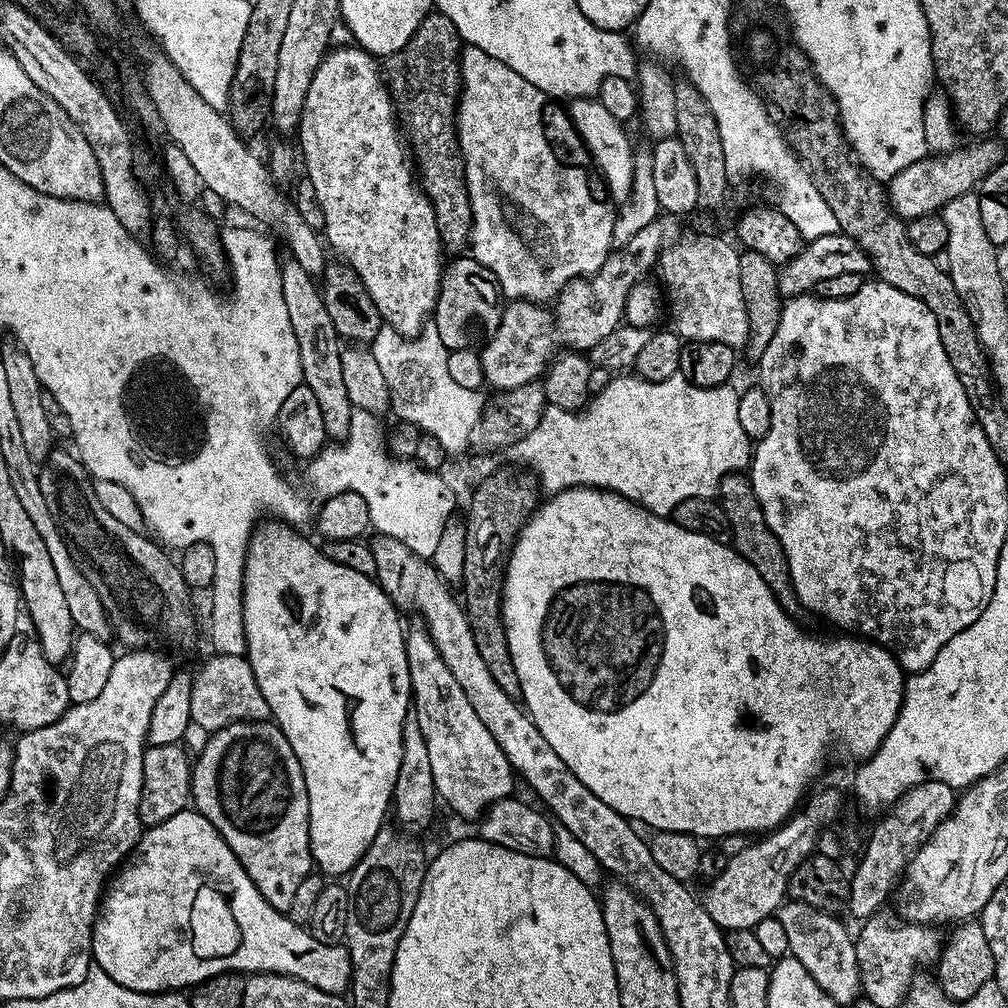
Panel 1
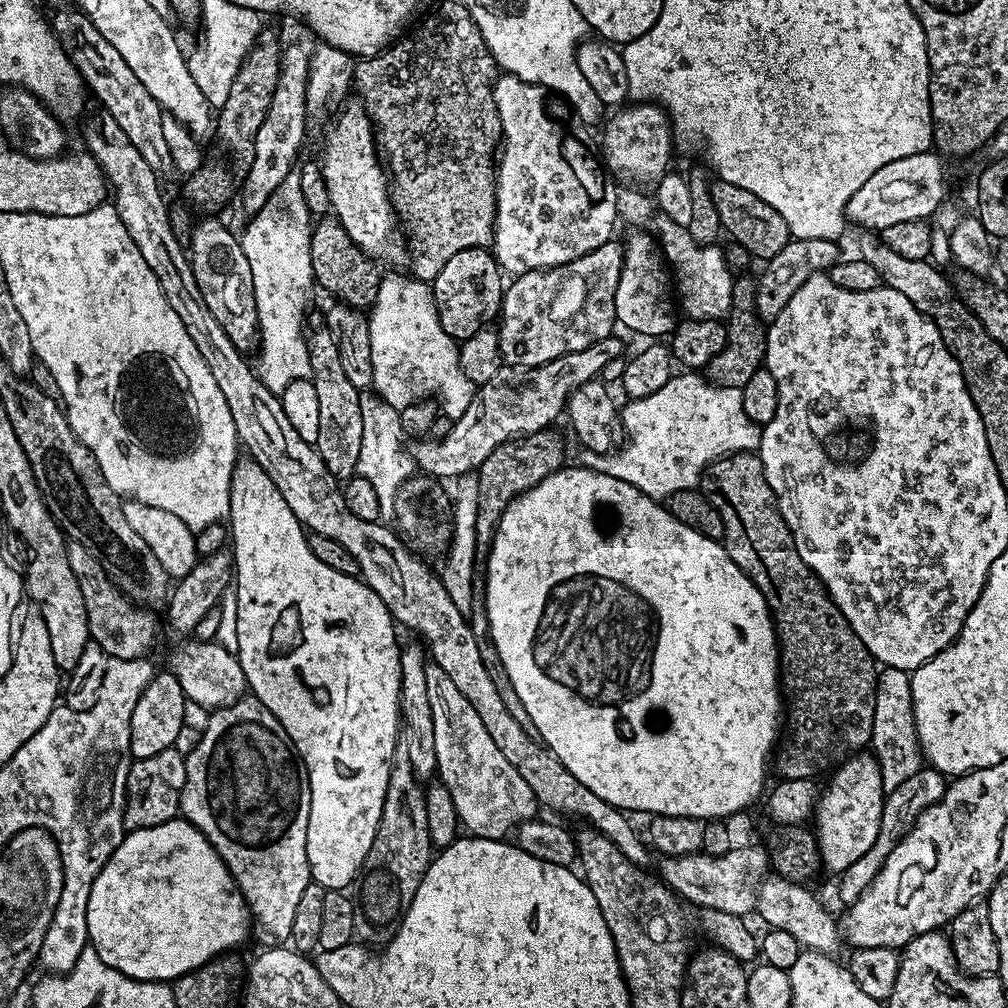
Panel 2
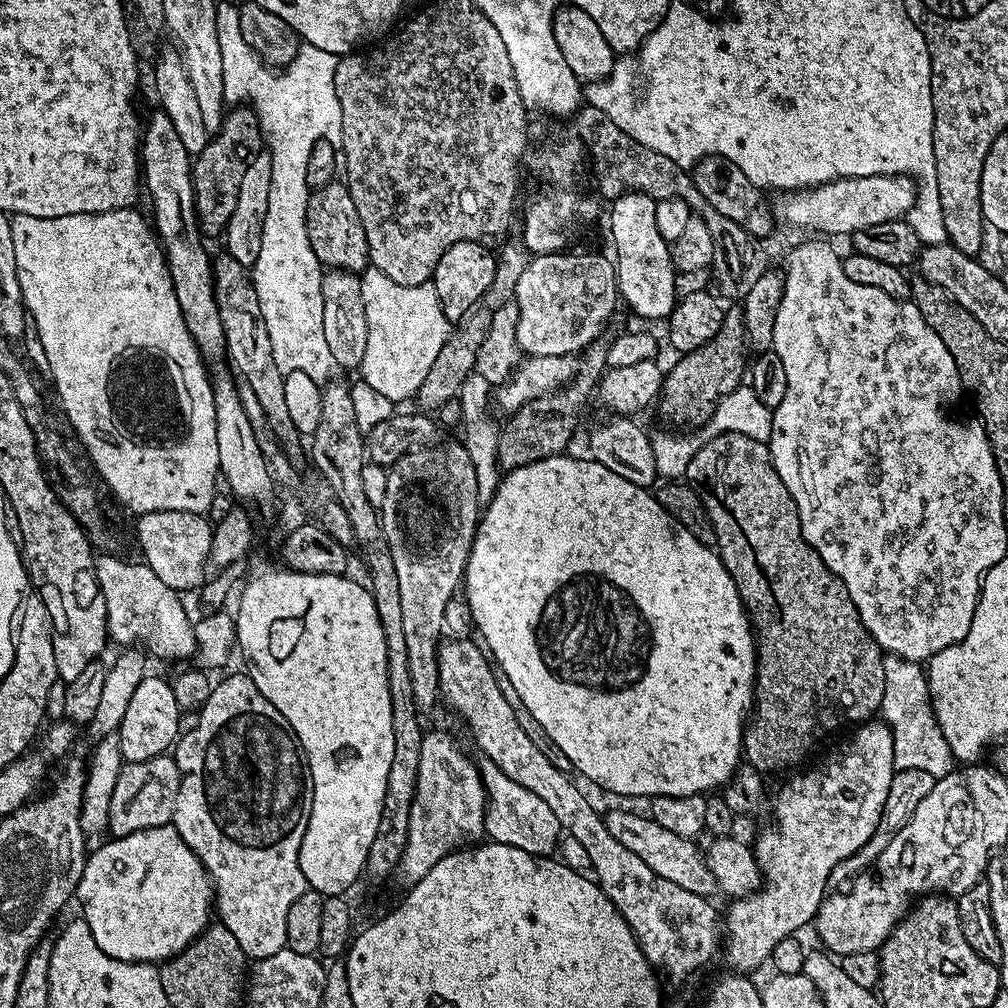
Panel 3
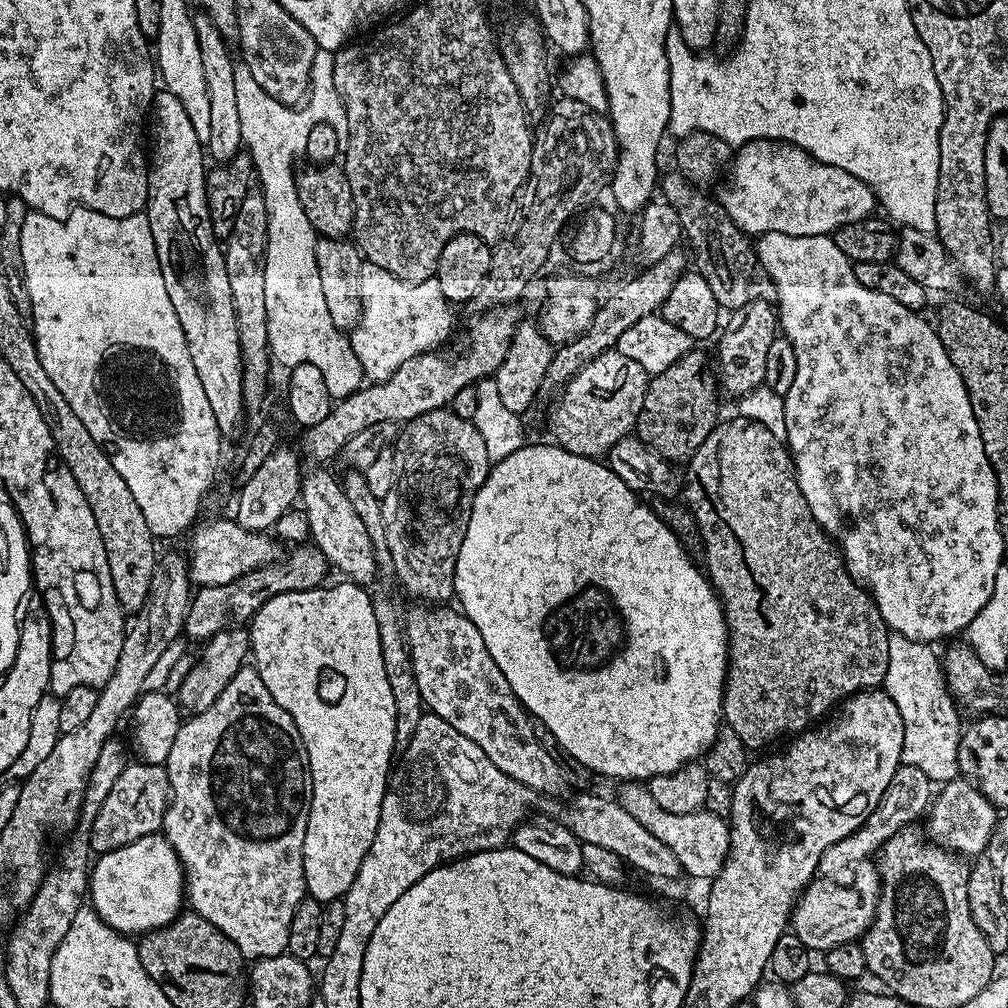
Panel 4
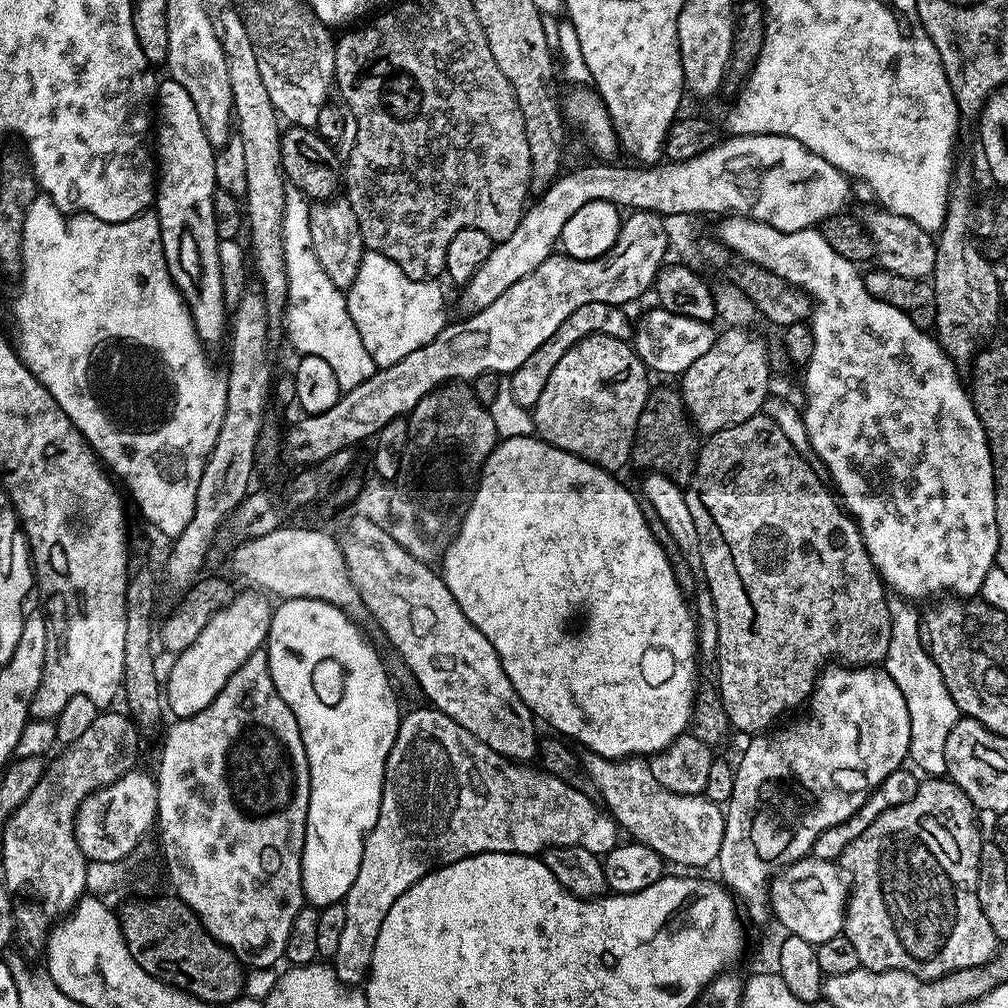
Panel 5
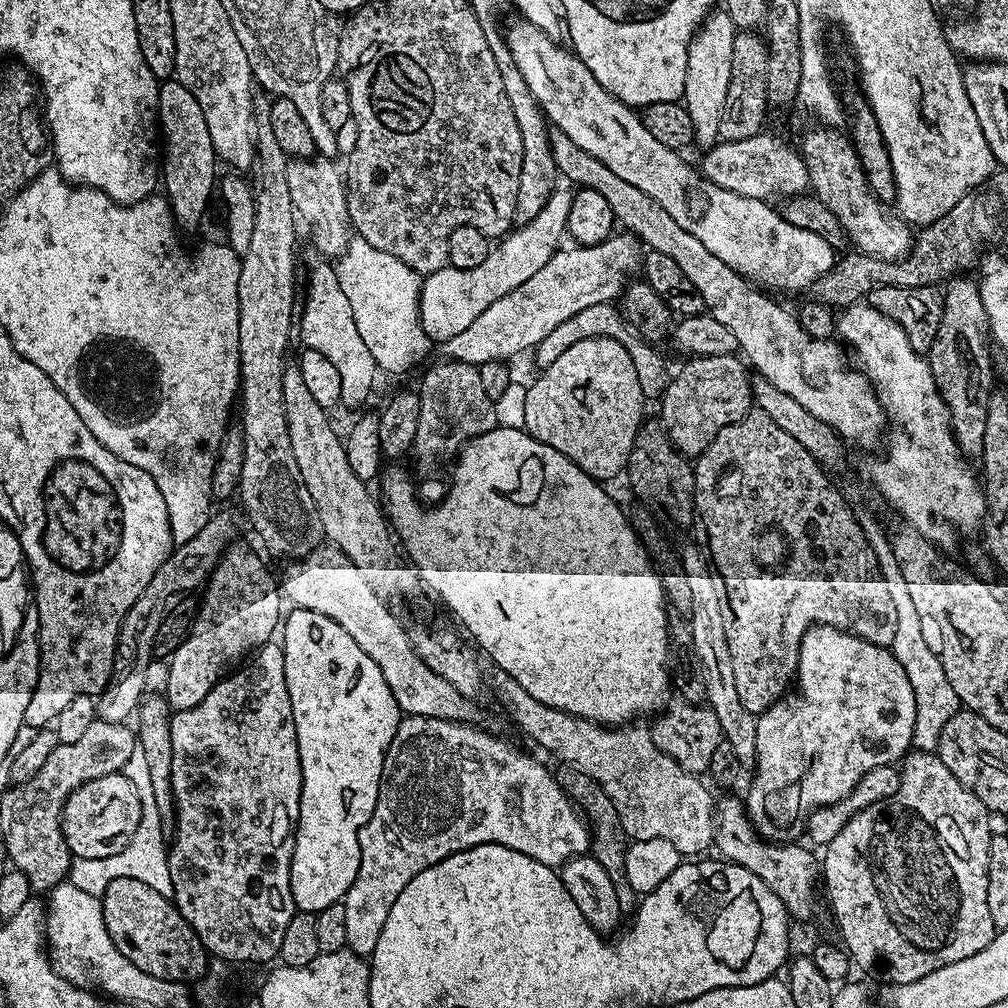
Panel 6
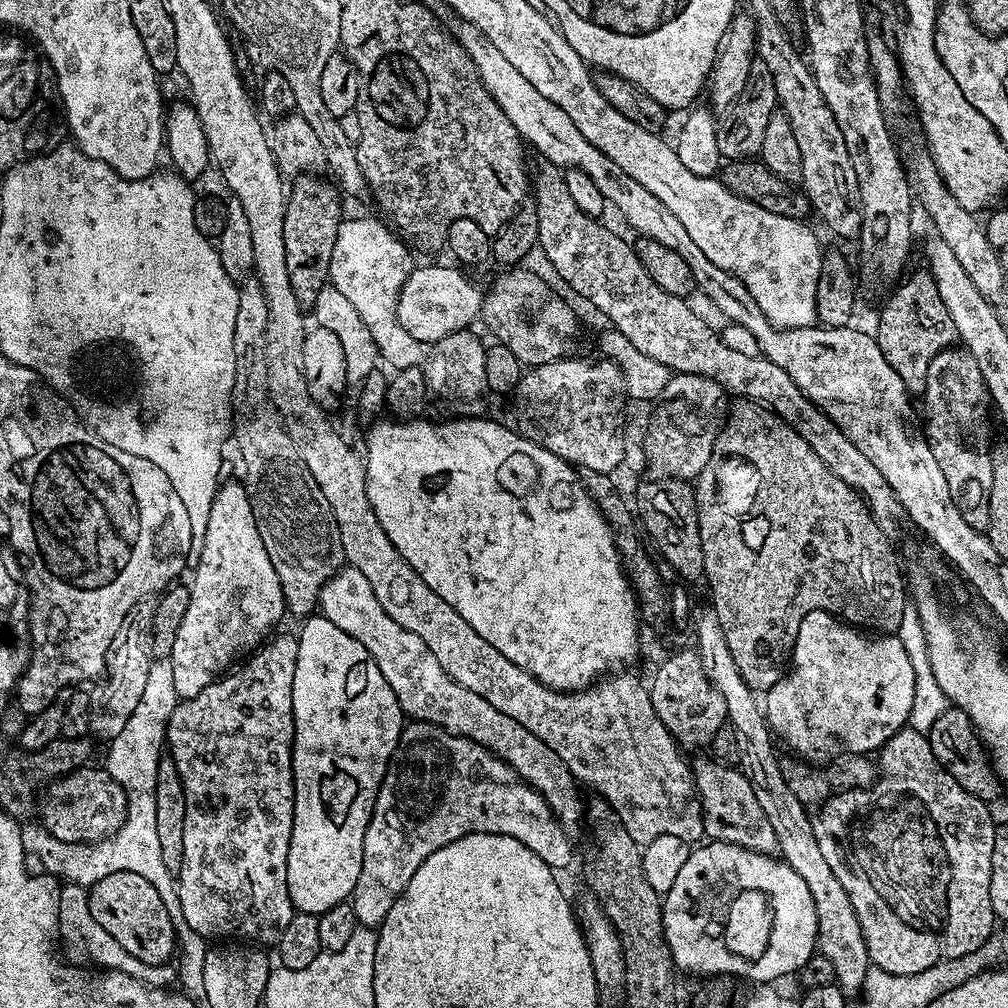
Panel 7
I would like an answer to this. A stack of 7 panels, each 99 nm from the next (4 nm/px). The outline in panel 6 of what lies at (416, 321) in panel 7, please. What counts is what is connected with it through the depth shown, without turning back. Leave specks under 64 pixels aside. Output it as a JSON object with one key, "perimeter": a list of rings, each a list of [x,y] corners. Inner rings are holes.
{"perimeter":[[[571,191],[553,192],[546,206],[539,211],[538,218],[519,225],[515,229],[517,232],[514,230],[505,235],[501,239],[505,240],[489,251],[486,262],[469,268],[445,266],[423,277],[420,286],[420,321],[429,340],[443,342],[454,338],[454,334],[466,330],[466,326],[470,326],[470,322],[474,322],[482,310],[486,310],[486,306],[494,306],[498,298],[522,286],[522,282],[527,282],[533,274],[542,270],[542,266],[546,266],[546,262],[550,262],[550,258],[561,247],[560,239],[566,236],[572,195]]]}

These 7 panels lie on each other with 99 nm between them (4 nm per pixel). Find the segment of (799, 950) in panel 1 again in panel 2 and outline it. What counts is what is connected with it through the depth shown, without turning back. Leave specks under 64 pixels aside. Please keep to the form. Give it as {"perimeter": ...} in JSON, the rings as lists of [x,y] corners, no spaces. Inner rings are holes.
{"perimeter":[[[775,874],[765,875],[758,884],[755,911],[760,912],[762,919],[768,923],[769,929],[786,930],[786,934],[794,934],[798,938],[801,949],[835,953],[835,948],[842,944],[842,928],[830,913],[824,909],[824,904],[811,892],[811,887],[795,884],[786,878]]]}

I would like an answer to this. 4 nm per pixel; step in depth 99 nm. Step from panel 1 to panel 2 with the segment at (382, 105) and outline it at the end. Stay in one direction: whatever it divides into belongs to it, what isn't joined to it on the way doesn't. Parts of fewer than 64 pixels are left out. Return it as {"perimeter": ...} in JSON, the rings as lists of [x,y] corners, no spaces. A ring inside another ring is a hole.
{"perimeter":[[[359,103],[346,105],[341,110],[340,117],[329,126],[328,133],[324,136],[324,149],[321,150],[320,156],[318,155],[318,163],[322,170],[322,178],[326,182],[326,190],[330,194],[328,206],[331,215],[339,220],[346,234],[350,234],[352,241],[364,251],[365,256],[380,258],[387,250],[396,228],[398,229],[398,217],[392,209],[390,177],[378,151],[372,120]]]}

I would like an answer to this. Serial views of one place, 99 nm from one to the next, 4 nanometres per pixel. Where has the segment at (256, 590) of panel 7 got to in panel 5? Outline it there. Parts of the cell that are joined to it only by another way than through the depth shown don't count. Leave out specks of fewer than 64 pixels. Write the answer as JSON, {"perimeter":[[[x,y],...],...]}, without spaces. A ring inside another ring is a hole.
{"perimeter":[[[248,591],[252,592],[233,595],[232,601],[222,606],[210,622],[206,622],[206,630],[198,634],[197,640],[179,653],[168,683],[163,685],[167,711],[172,711],[176,720],[185,720],[206,710],[246,658],[265,647],[274,604],[259,591]]]}

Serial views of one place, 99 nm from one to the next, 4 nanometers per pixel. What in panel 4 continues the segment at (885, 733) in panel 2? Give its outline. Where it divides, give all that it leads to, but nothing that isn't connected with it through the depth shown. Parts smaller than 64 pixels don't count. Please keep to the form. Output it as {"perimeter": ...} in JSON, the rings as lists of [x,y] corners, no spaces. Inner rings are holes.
{"perimeter":[[[889,635],[890,662],[886,666],[883,691],[898,706],[904,723],[901,761],[922,770],[933,785],[943,786],[961,775],[958,762],[960,745],[960,712],[948,682],[944,679],[941,657],[931,643],[911,640],[905,636]]]}

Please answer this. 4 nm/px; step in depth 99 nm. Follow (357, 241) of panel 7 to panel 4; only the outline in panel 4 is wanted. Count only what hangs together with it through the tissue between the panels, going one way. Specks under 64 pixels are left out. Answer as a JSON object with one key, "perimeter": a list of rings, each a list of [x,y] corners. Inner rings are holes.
{"perimeter":[[[365,262],[361,304],[360,323],[350,339],[365,377],[372,382],[389,379],[410,358],[439,349],[440,343],[452,332],[448,319],[454,308],[442,294],[442,286],[435,278],[411,284],[382,270],[382,266]]]}

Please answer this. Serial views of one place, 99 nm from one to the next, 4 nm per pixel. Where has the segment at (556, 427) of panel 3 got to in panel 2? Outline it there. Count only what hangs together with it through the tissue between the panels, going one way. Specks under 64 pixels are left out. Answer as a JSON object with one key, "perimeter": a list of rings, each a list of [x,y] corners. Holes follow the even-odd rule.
{"perimeter":[[[554,428],[511,438],[494,449],[477,469],[478,514],[476,516],[477,555],[487,555],[493,534],[506,506],[542,479],[565,465],[564,442]]]}

